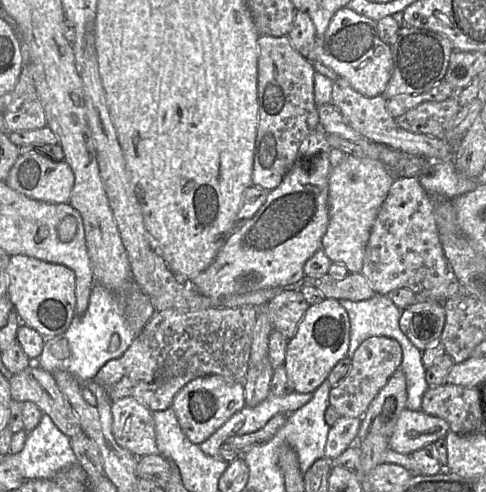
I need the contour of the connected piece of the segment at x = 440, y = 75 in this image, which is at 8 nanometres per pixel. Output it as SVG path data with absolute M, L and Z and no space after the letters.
M401 25L396 41L390 45L393 59L391 78L381 94L387 100L401 94L422 94L444 79L450 56L455 50L451 41L426 29Z

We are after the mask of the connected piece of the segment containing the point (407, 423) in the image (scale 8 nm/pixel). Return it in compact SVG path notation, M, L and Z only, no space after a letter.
M404 409L388 438L389 448L411 455L429 443L443 438L450 431L446 420L429 415L422 410Z

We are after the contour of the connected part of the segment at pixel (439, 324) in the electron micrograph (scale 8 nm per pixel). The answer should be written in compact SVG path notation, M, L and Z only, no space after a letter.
M434 300L415 302L402 310L399 327L420 351L440 341L445 324L443 303Z

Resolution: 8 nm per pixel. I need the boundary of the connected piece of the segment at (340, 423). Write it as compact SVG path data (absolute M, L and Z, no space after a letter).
M339 417L328 432L324 451L325 458L332 461L351 447L356 441L360 425L360 417Z

